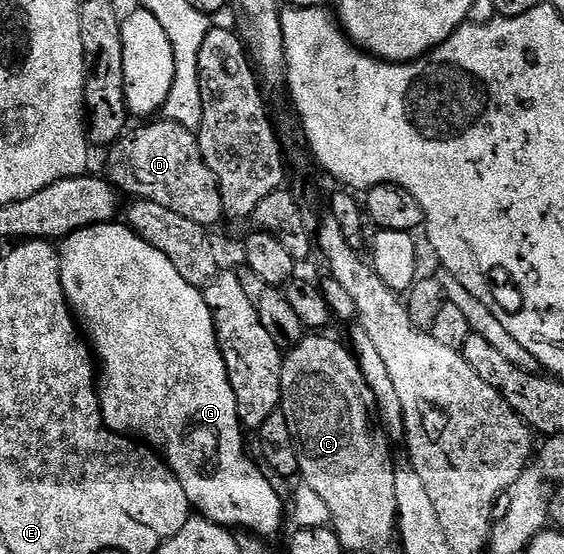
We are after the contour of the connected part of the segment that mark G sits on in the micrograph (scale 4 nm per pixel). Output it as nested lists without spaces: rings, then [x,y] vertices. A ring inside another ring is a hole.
[[[122,222],[97,224],[91,228],[82,228],[80,231],[74,232],[61,241],[60,255],[62,258],[60,278],[66,301],[70,303],[70,311],[80,321],[81,327],[85,329],[88,336],[88,331],[90,331],[89,339],[92,341],[93,351],[100,361],[98,400],[102,404],[102,417],[106,425],[114,432],[129,434],[157,449],[162,459],[166,461],[166,465],[172,470],[174,477],[180,482],[180,486],[184,486],[184,494],[188,498],[191,509],[201,519],[211,520],[212,523],[219,524],[222,528],[252,532],[255,536],[263,538],[271,538],[270,536],[276,535],[282,528],[282,500],[278,497],[277,490],[270,485],[271,477],[257,463],[254,465],[250,461],[249,454],[246,453],[246,444],[242,441],[244,429],[236,410],[236,394],[232,394],[232,386],[228,382],[228,370],[224,366],[222,351],[218,349],[218,335],[214,329],[212,314],[206,305],[205,295],[188,282],[184,282],[184,278],[180,278],[180,270],[176,270],[176,266],[172,266],[169,258],[148,242],[144,242],[137,232],[126,227]]]

